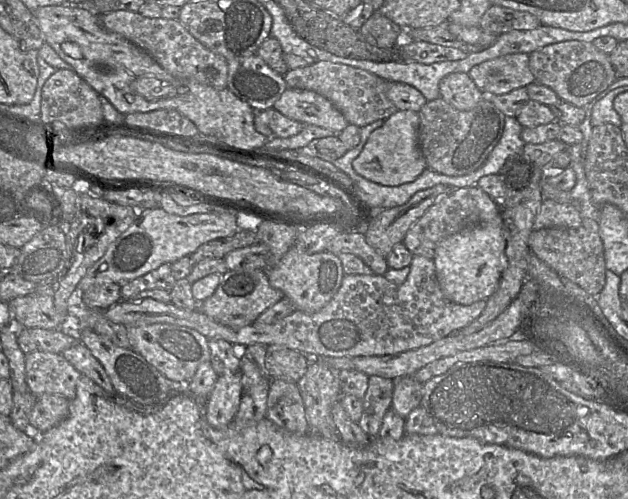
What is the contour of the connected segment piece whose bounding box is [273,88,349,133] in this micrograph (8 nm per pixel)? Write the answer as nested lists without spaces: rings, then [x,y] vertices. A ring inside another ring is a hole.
[[[287,88],[273,108],[289,119],[340,133],[349,124],[342,113],[315,91]]]

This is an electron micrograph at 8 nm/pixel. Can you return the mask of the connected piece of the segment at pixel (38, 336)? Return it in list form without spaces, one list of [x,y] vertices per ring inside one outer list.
[[[22,328],[18,333],[17,342],[24,354],[33,351],[61,354],[79,341],[60,329]]]

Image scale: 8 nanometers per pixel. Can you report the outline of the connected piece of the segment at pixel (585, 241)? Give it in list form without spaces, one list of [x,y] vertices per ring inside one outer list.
[[[584,218],[577,228],[544,228],[533,230],[528,246],[531,253],[546,263],[559,276],[565,278],[592,296],[598,296],[605,285],[604,247],[599,234],[598,222]]]

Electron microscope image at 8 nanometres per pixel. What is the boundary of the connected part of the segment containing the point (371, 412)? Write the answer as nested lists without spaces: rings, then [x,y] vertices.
[[[372,375],[363,398],[363,413],[358,422],[362,430],[371,438],[376,438],[386,412],[392,406],[394,381]]]

